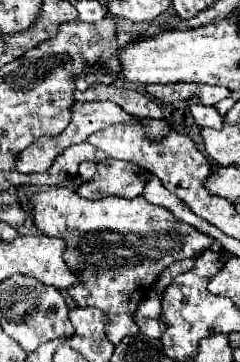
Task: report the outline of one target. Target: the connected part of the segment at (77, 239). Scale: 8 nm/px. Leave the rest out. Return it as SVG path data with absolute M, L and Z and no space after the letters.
M50 189L44 193L36 193L32 197L34 205L34 225L48 237L60 237L66 241L66 263L76 271L80 277L80 285L70 287L68 293L76 301L78 307L96 307L106 313L106 337L118 345L124 337L136 335L138 325L134 323L134 313L142 301L142 297L152 289L156 277L174 261L190 259L198 255L200 251L212 247L214 239L208 239L208 235L196 231L188 223L176 219L170 215L170 211L164 211L164 207L152 207L144 197L134 199L122 199L122 197L108 197L102 201L86 201L80 199L80 195L74 189Z

